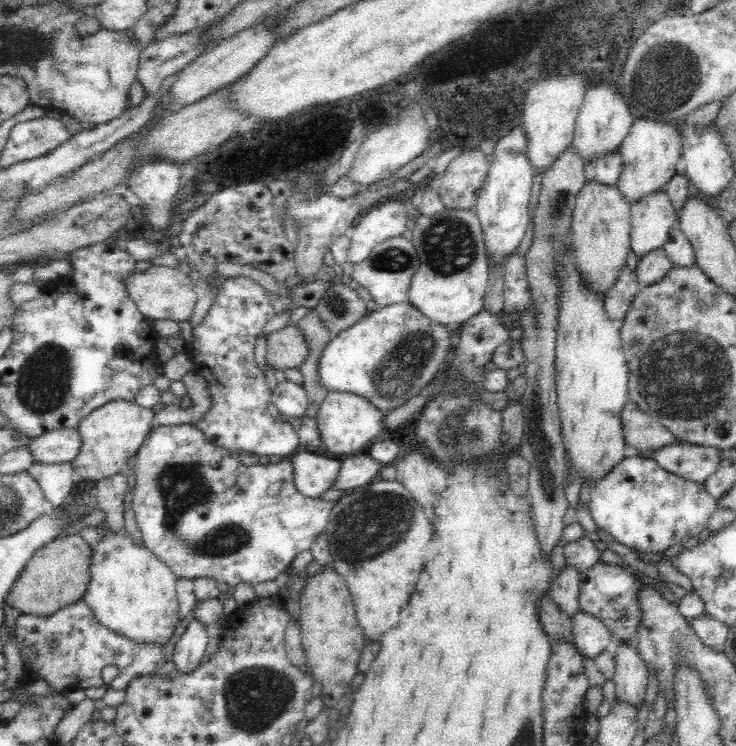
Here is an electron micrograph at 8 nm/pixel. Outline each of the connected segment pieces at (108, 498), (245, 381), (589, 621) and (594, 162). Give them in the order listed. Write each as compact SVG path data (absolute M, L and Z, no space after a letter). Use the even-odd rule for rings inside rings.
M124 471L114 473L108 478L96 482L98 508L106 513L104 526L109 532L126 530L124 527L124 493L128 488L127 476Z
M245 276L226 277L226 282L220 284L214 295L214 300L204 318L192 327L192 340L187 344L192 370L200 374L206 381L209 396L209 407L197 421L191 425L199 430L203 437L219 446L226 452L249 452L258 456L269 456L281 459L293 455L298 448L299 438L296 429L282 420L281 413L274 406L273 390L268 385L266 374L254 358L254 346L257 345L259 334L262 334L266 323L277 313L270 303L267 291L255 280Z
M581 609L571 618L574 646L582 655L593 660L604 649L611 647L613 638L610 629L596 616Z
M614 148L612 152L604 152L595 157L588 157L585 162L585 175L588 180L598 180L609 185L617 184L624 159L620 148Z

